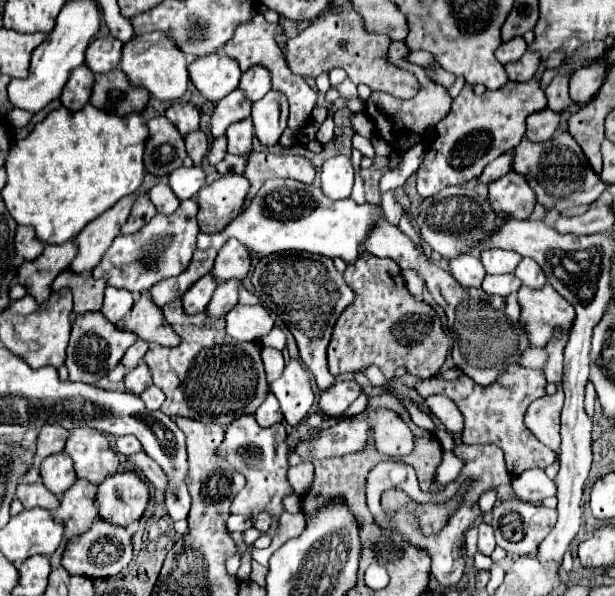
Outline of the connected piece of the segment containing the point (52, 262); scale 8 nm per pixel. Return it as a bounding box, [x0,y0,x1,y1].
[17,240,77,304]

